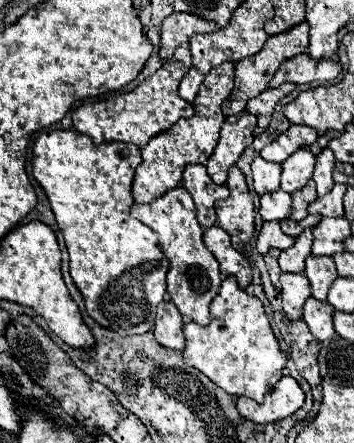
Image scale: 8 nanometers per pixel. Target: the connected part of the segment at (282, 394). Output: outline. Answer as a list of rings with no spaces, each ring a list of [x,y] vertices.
[[[283,376],[279,384],[275,384],[275,388],[267,392],[263,404],[257,404],[251,398],[240,396],[236,400],[236,408],[237,412],[247,420],[265,424],[265,422],[277,422],[291,416],[303,406],[303,400],[305,394],[297,384],[297,380],[291,376]]]

